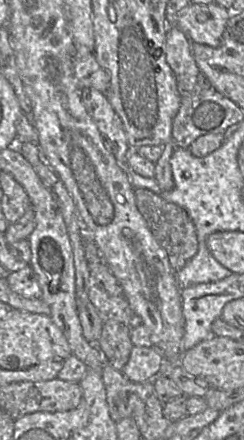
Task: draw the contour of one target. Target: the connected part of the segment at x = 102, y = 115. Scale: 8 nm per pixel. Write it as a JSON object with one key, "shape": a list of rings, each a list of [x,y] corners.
{"shape":[[[81,88],[81,98],[116,160],[126,166],[126,153],[130,146],[123,123],[110,104],[107,95],[94,88]]]}

